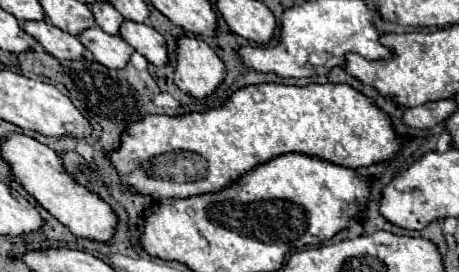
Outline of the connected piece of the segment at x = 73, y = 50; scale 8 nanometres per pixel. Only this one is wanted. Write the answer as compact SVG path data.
M25 20L21 22L23 30L31 34L49 54L59 60L79 60L85 56L85 46L79 42L77 36L59 30L49 20Z

